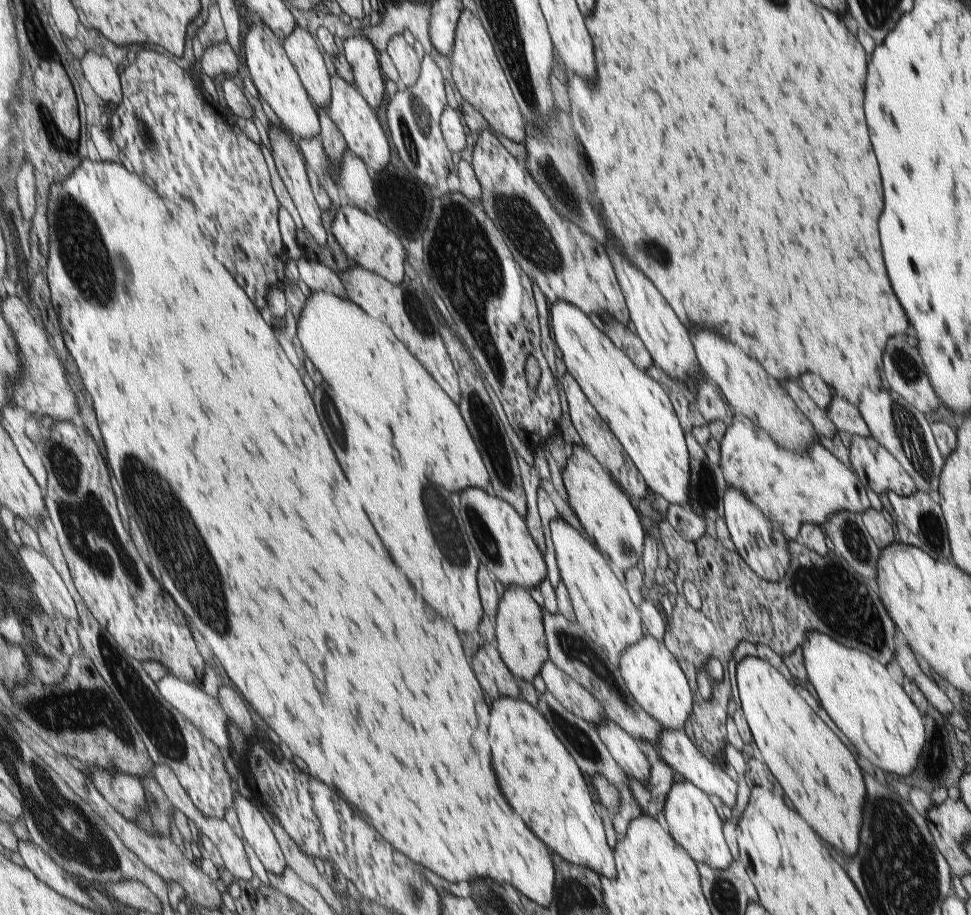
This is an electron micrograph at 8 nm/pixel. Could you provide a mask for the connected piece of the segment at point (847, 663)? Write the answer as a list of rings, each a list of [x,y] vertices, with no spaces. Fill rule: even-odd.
[[[809,632],[807,638],[803,642],[807,680],[827,716],[858,750],[859,756],[883,772],[907,776],[915,768],[925,742],[923,720],[917,707],[889,676],[885,665],[881,666],[876,659],[855,648],[841,646],[819,632]]]

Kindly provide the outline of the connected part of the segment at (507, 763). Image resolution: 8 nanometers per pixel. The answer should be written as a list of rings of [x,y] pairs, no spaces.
[[[499,697],[490,700],[493,722],[489,722],[489,742],[493,742],[493,770],[501,778],[505,798],[513,802],[513,810],[533,826],[537,838],[545,838],[545,846],[566,863],[588,868],[604,880],[615,876],[613,856],[605,844],[601,818],[589,798],[581,771],[541,713],[521,697]]]

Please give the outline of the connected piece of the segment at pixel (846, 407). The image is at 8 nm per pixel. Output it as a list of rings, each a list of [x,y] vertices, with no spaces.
[[[839,395],[830,400],[826,415],[837,431],[847,432],[851,438],[870,436],[867,425],[861,418],[856,405],[839,397]]]

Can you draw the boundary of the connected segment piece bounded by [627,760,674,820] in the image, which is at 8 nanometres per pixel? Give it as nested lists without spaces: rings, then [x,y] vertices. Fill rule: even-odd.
[[[657,760],[650,766],[650,773],[646,783],[640,783],[638,780],[627,778],[628,789],[631,796],[636,800],[641,815],[649,815],[656,820],[656,816],[659,812],[662,812],[664,798],[673,784],[673,773],[672,768],[667,766],[663,760]]]

